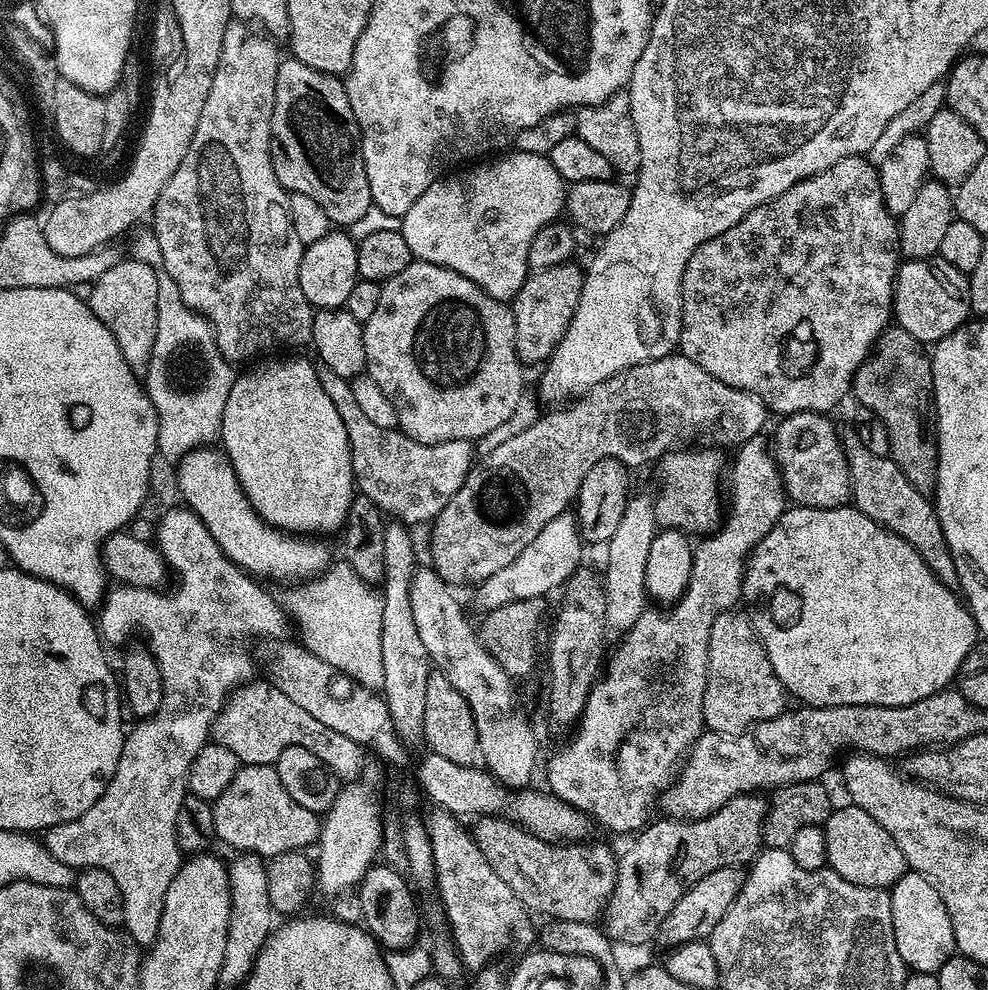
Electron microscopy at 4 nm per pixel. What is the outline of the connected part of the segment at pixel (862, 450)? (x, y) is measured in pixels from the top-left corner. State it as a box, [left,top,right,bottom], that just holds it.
[842,430,958,589]

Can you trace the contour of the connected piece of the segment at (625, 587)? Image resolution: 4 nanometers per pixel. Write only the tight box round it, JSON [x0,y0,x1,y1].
[602,495,658,634]

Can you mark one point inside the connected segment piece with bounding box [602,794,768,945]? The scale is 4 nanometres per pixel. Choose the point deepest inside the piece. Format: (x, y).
(668, 856)

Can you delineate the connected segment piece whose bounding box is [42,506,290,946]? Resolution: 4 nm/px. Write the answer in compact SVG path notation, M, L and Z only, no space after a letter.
M187 506L179 507L170 509L157 522L156 537L154 537L154 543L160 549L160 555L163 556L164 563L168 565L174 580L176 576L177 588L173 592L164 592L165 590L157 590L154 588L116 586L113 592L111 589L105 595L104 602L98 609L98 631L105 645L112 646L112 644L122 643L136 627L140 627L144 631L144 636L148 639L146 641L146 647L156 657L156 665L160 667L160 673L162 674L162 686L164 687L162 706L153 716L141 719L137 723L140 725L133 732L129 731L125 735L120 761L114 770L114 778L110 778L106 790L98 798L98 802L94 802L94 806L90 806L90 810L86 810L86 814L82 814L70 822L62 822L58 826L49 828L42 836L46 850L50 850L50 854L54 854L54 858L59 858L61 862L66 862L66 866L74 866L77 870L81 868L106 870L106 874L110 874L110 878L114 878L114 882L118 882L118 890L122 890L122 898L124 899L123 931L128 932L130 938L134 938L134 942L141 946L150 946L156 941L158 922L162 922L162 902L166 902L166 890L170 890L170 882L174 882L174 874L178 874L182 863L182 853L178 846L178 838L176 837L176 823L178 822L178 809L181 808L185 795L188 792L188 771L190 770L190 766L194 762L194 758L198 758L198 754L203 750L205 744L209 743L212 724L215 722L216 716L220 713L221 708L224 707L224 702L228 699L230 693L237 686L243 686L255 677L252 675L255 674L256 668L252 665L252 652L248 649L248 643L251 640L258 639L259 636L280 636L287 630L288 624L290 628L290 617L284 611L281 601L277 597L275 600L266 589L259 588L256 585L259 583L249 573L245 572L244 569L239 568L220 549L218 542L214 542L210 530L206 530L203 522Z

